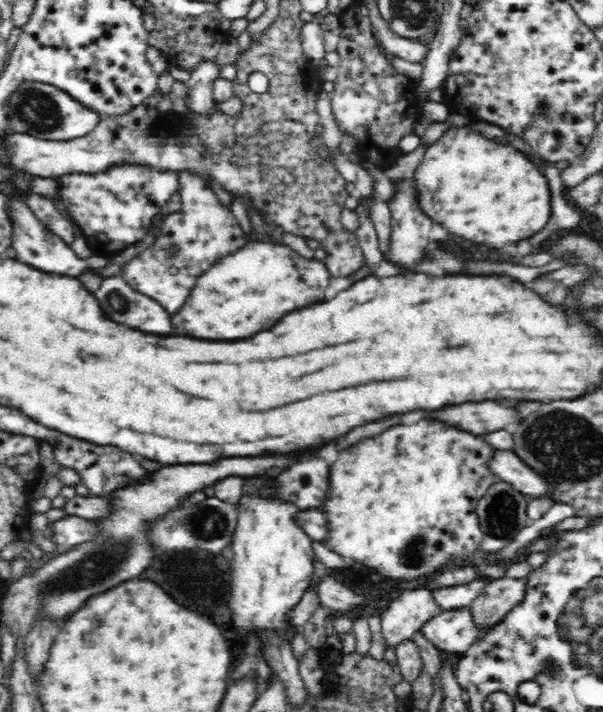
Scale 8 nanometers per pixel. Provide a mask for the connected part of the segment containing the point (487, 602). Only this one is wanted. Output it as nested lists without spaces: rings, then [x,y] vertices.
[[[529,577],[494,579],[484,588],[484,592],[473,600],[473,612],[481,624],[499,622],[526,596]]]

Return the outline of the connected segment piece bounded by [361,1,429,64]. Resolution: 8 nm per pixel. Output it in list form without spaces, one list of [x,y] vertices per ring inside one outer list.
[[[362,1],[361,3],[369,6],[369,17],[373,22],[373,26],[379,30],[381,41],[385,48],[410,62],[423,64],[429,51],[428,43],[425,44],[420,39],[402,39],[390,34],[390,31],[386,30],[386,23],[383,22],[382,17],[378,14],[377,5],[368,4],[368,1]]]

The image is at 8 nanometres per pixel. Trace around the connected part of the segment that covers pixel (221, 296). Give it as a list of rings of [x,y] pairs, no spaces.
[[[255,236],[248,237],[246,243],[209,270],[202,274],[202,280],[198,280],[190,300],[186,300],[186,308],[174,314],[172,334],[190,334],[194,338],[208,340],[236,340],[252,336],[262,328],[270,328],[270,324],[280,320],[284,314],[312,304],[314,300],[324,300],[324,292],[330,286],[331,277],[323,256],[319,260],[304,258],[288,245]]]

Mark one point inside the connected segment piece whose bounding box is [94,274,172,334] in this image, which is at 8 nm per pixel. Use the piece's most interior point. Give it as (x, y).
(119, 300)

